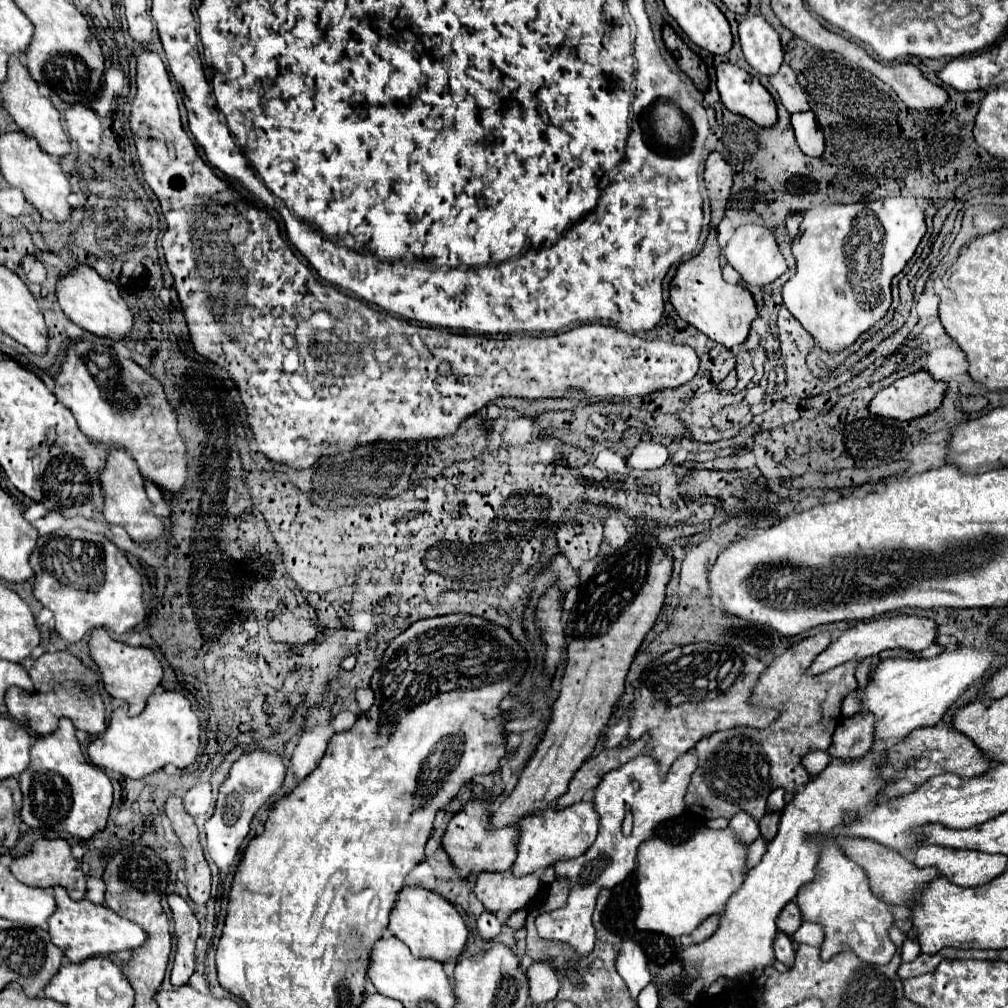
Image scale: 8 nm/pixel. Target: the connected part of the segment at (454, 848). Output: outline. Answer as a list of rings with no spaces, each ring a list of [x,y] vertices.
[[[471,801],[465,805],[465,809],[449,821],[445,835],[441,839],[443,851],[447,853],[449,861],[457,869],[459,877],[473,877],[483,871],[509,871],[515,857],[517,857],[517,829],[505,827],[497,831],[489,831],[489,803]]]

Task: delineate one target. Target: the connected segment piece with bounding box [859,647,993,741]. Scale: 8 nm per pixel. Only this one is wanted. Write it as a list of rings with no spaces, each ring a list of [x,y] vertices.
[[[971,647],[945,651],[935,659],[885,659],[875,667],[865,689],[859,693],[859,715],[871,713],[875,717],[875,739],[899,741],[913,729],[937,725],[949,705],[969,685],[983,679],[991,661],[991,651]]]

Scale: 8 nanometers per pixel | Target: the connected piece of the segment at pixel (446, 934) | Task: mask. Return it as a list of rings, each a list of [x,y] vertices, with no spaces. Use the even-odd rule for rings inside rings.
[[[405,885],[397,895],[397,903],[389,915],[389,931],[397,939],[401,939],[415,957],[429,957],[435,961],[459,957],[465,949],[465,941],[469,935],[463,917],[447,899],[429,889],[409,885]]]

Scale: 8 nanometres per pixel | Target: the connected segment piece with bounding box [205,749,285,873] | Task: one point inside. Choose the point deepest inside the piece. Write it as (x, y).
(256, 775)

